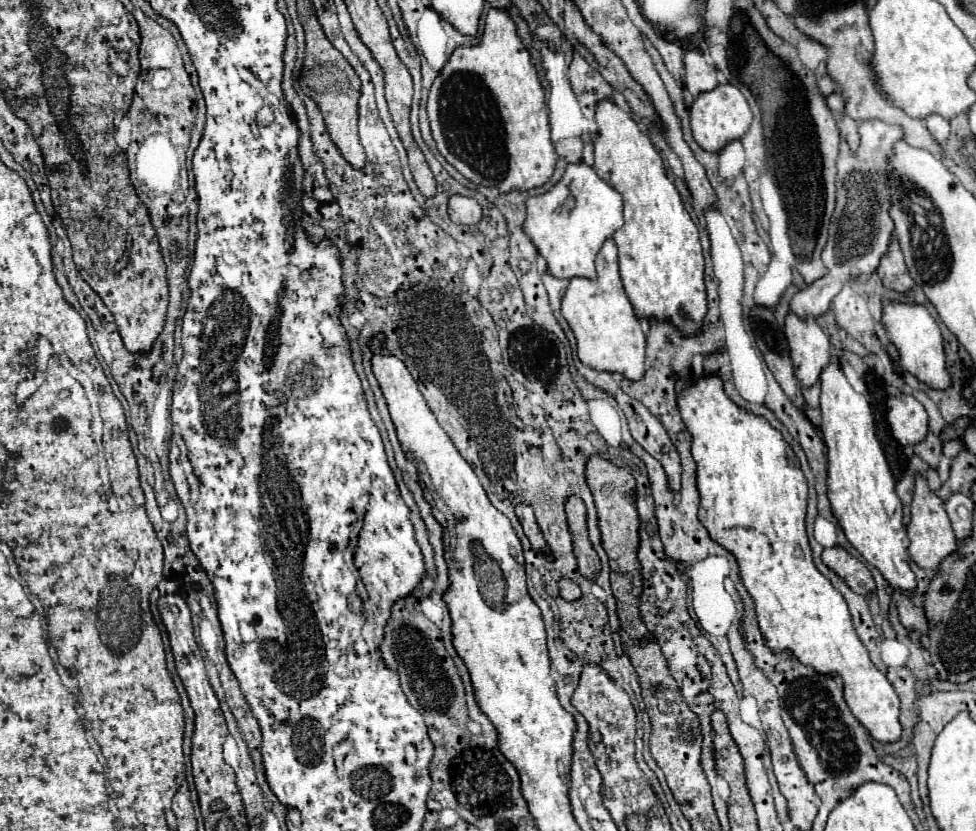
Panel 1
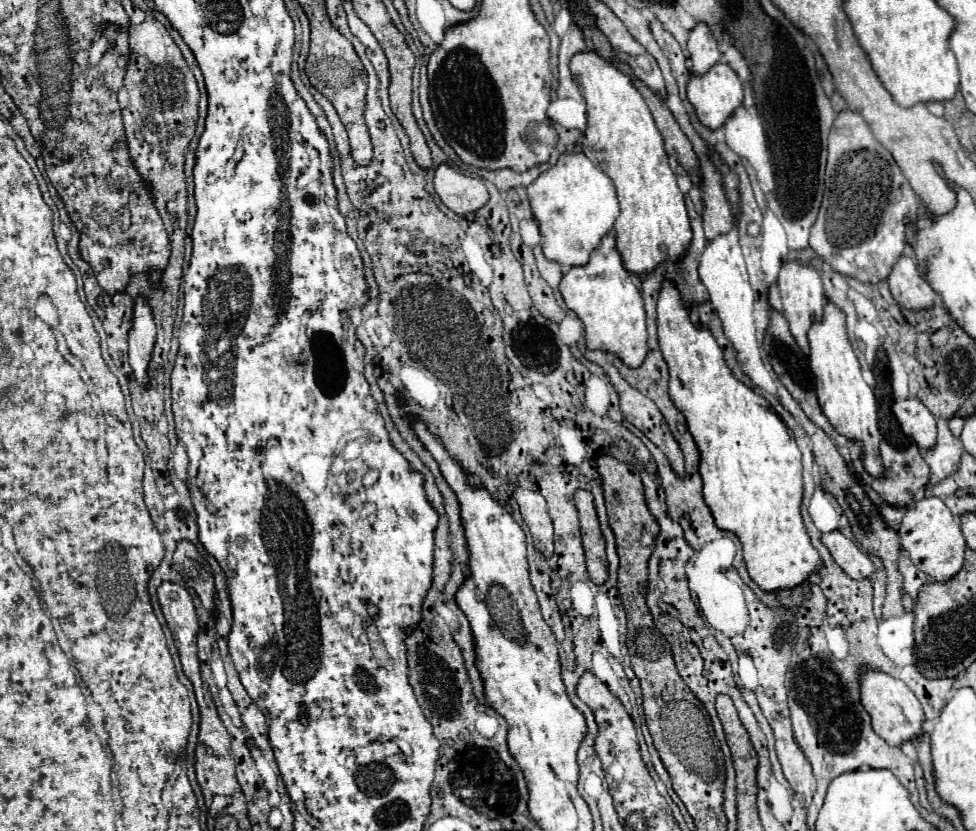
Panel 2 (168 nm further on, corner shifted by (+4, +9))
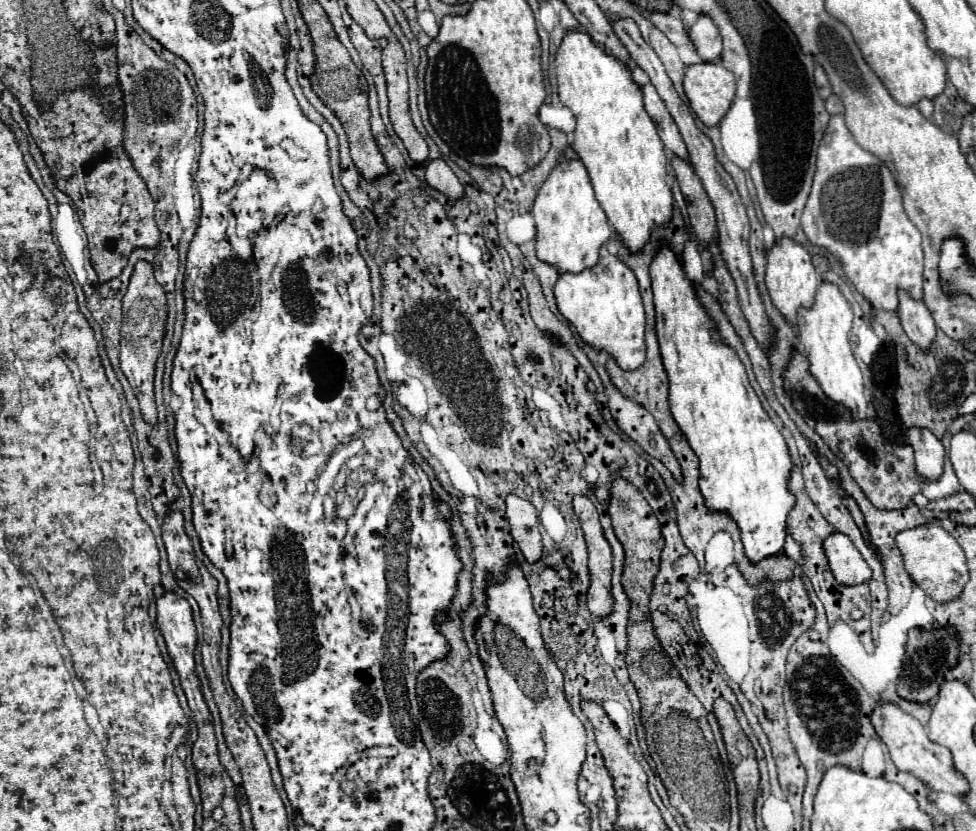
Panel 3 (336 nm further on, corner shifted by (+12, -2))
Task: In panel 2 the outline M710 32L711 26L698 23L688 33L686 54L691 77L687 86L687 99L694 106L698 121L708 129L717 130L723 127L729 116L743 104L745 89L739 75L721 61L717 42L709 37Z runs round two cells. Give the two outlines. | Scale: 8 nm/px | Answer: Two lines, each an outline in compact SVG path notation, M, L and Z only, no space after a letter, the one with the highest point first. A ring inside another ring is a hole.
M698 23L688 33L686 54L691 76L703 76L712 65L722 62L717 42L709 37L710 32L711 26Z
M724 63L712 65L703 76L691 76L687 86L687 99L696 110L698 121L708 129L717 130L723 127L729 116L743 104L744 83L732 68Z

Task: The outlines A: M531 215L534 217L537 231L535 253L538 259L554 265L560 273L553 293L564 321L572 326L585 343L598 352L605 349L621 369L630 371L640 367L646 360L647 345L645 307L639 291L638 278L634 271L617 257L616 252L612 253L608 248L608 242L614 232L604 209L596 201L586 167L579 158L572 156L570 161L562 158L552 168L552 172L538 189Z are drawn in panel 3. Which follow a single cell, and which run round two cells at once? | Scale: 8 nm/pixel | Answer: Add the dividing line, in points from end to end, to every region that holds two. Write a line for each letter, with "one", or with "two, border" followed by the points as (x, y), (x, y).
A: two, border (607, 245), (598, 251), (595, 265), (577, 273), (560, 273)

